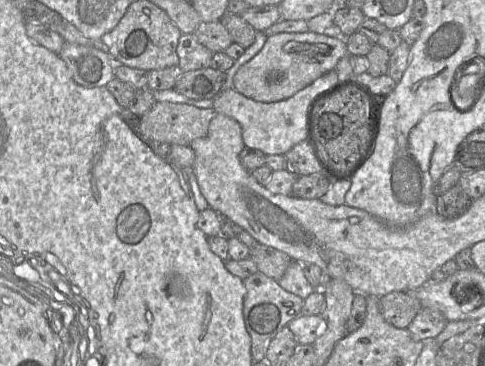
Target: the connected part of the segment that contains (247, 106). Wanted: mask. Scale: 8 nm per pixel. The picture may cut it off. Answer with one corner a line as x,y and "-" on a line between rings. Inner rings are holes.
331,70
293,96
277,102
258,102
238,93
234,88
225,88
213,99
212,108
217,114
231,117
240,124
246,147
259,149
266,156
285,155
298,143
309,140
310,115
314,103
321,94
341,82
336,72

